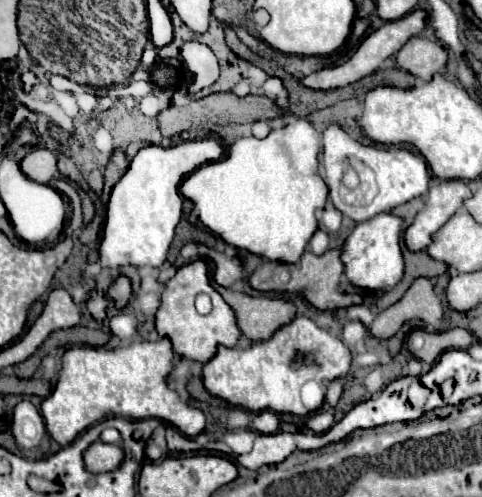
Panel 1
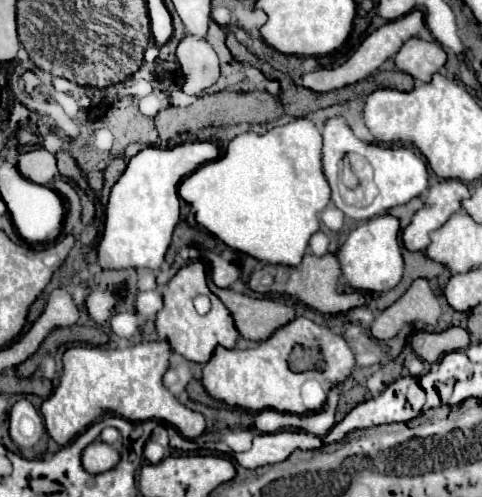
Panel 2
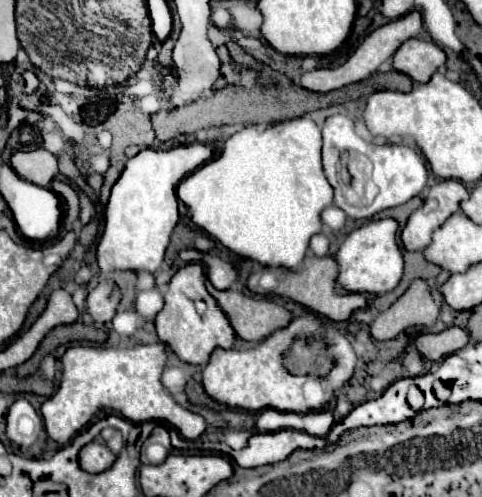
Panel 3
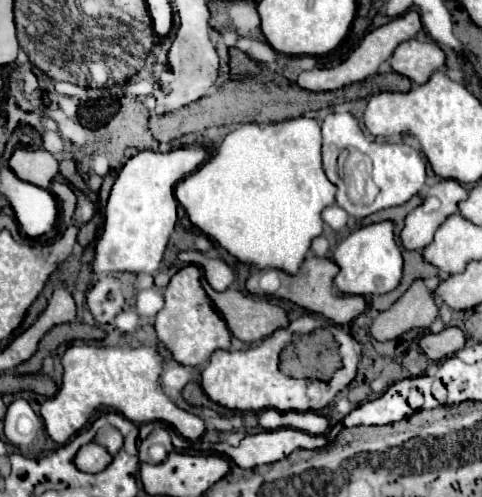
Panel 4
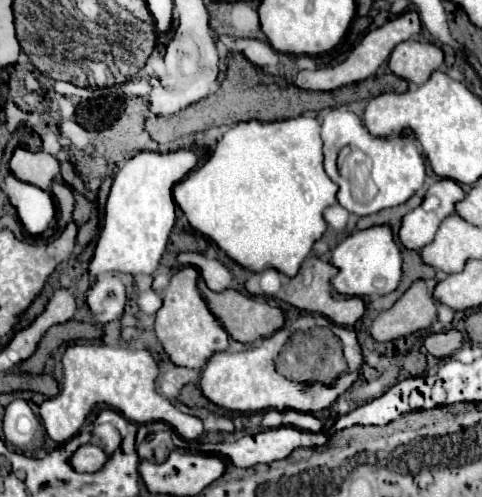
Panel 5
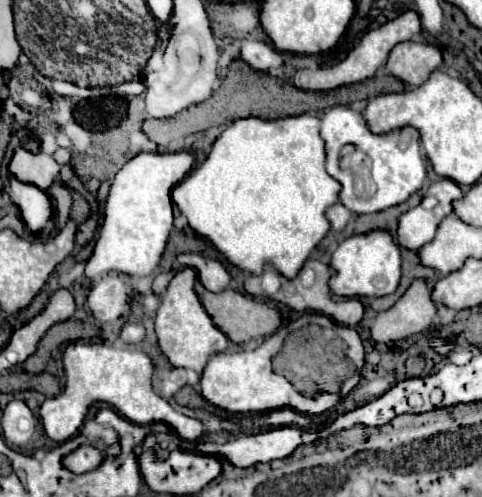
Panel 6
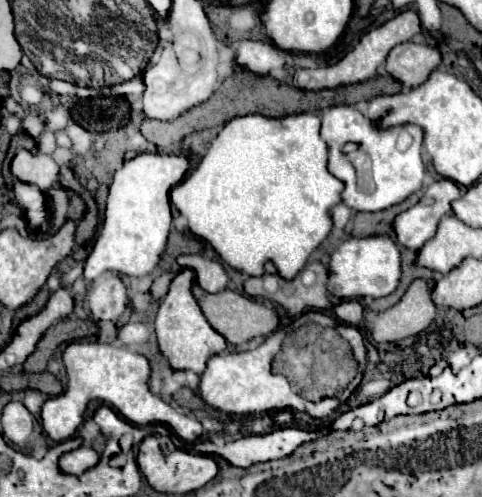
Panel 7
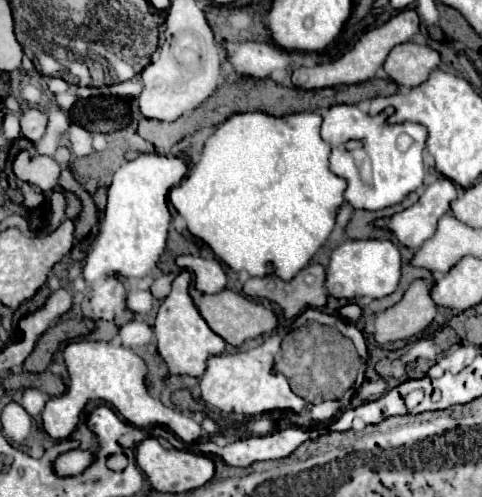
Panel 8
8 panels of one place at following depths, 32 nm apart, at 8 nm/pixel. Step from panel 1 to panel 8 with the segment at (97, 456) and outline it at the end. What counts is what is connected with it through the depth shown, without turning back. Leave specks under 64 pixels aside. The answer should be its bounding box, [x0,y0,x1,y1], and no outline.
[56,450,96,476]

